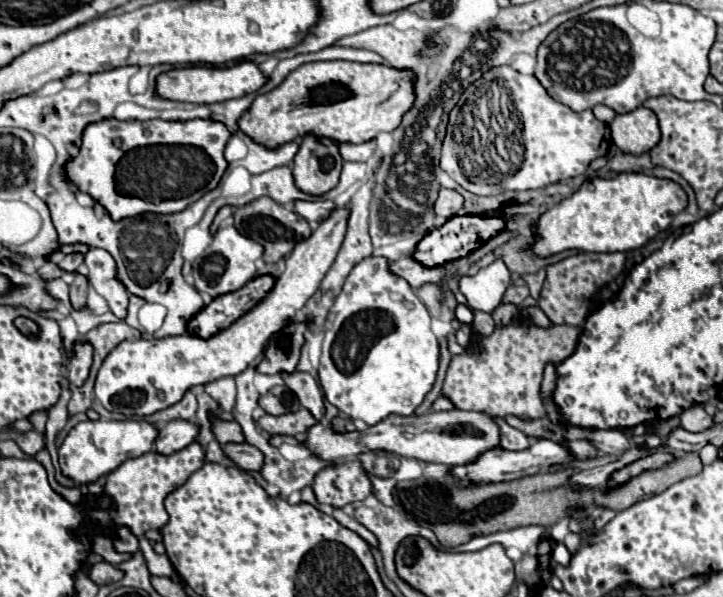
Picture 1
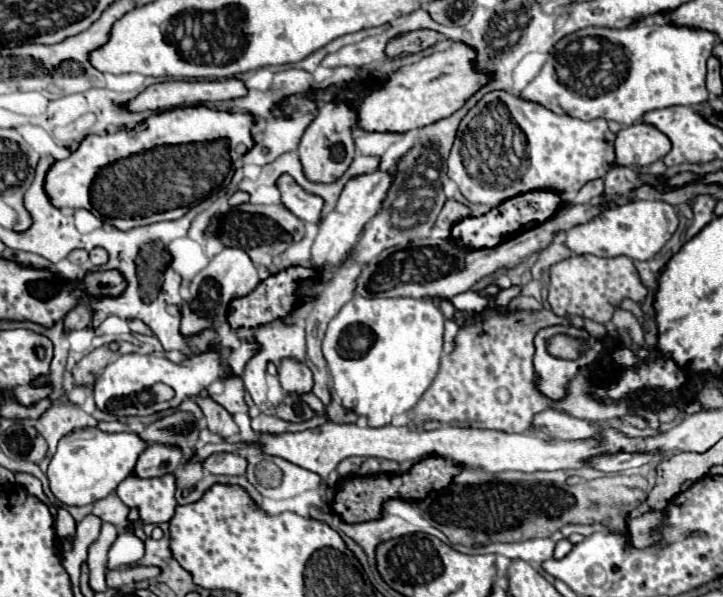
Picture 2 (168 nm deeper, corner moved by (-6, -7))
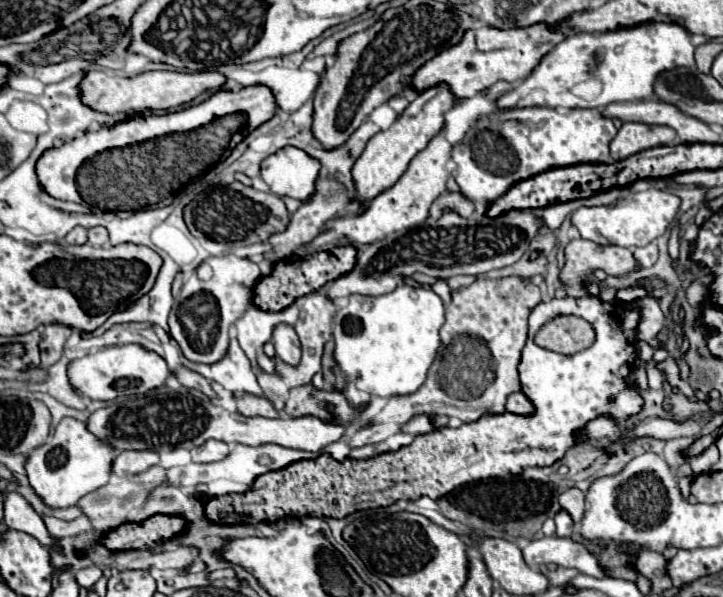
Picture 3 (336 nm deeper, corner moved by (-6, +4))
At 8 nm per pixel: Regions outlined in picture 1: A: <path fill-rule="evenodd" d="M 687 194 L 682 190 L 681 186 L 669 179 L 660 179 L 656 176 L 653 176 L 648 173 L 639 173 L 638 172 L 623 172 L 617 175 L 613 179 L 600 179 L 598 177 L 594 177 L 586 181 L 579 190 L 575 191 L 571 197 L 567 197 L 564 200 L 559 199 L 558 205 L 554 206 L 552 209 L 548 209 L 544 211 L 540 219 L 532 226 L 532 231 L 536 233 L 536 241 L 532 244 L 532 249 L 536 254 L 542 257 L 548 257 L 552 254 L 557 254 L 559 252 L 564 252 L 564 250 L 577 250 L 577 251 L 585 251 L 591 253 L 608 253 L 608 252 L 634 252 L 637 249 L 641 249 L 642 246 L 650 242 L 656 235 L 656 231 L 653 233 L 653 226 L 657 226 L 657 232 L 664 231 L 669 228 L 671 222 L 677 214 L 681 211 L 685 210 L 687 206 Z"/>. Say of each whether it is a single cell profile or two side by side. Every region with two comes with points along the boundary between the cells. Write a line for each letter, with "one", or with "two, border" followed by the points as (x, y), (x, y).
A: one

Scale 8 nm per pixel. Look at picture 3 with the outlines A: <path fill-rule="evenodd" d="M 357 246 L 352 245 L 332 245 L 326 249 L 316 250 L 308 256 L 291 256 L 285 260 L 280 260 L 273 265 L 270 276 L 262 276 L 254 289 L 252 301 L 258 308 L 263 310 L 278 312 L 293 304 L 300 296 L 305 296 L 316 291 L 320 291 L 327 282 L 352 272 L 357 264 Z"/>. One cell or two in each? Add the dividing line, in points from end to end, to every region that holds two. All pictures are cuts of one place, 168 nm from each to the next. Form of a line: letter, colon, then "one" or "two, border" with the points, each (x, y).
A: one

